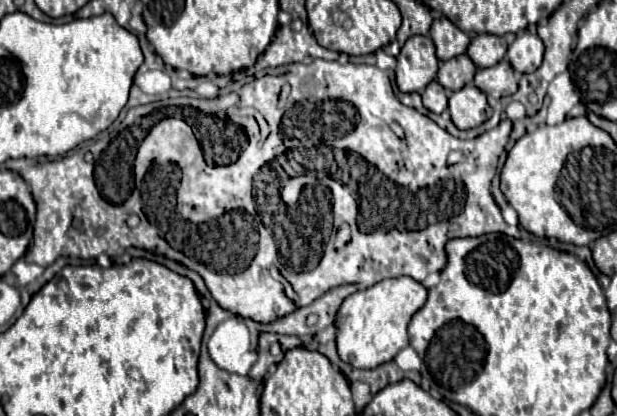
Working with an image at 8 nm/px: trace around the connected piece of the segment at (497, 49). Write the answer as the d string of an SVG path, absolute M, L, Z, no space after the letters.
M489 33L477 35L467 49L467 55L471 57L471 61L477 67L495 65L505 57L505 53L507 53L505 37L497 37L497 35L489 35Z

